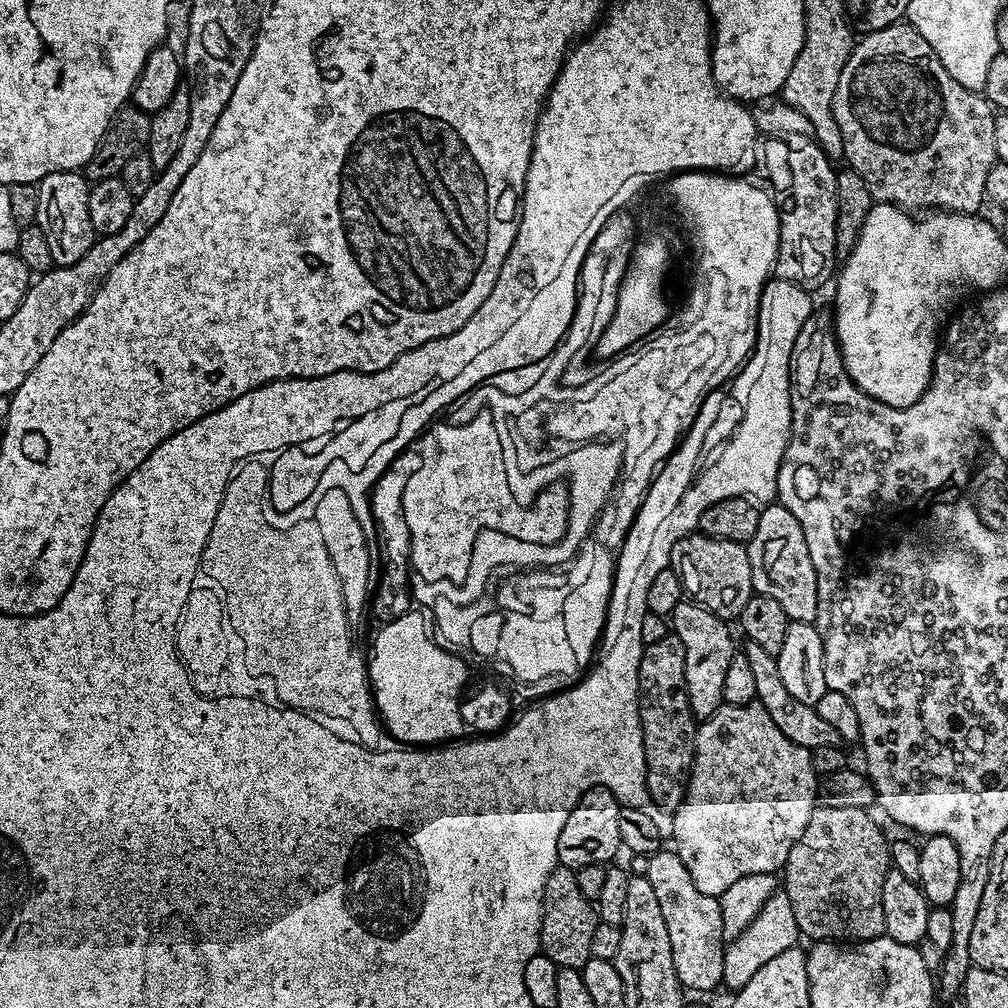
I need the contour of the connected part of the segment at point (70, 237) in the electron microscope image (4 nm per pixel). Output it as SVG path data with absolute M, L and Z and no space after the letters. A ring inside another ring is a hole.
M79 171L55 172L46 174L37 187L38 194L38 223L46 234L46 242L50 242L50 254L53 265L63 266L78 262L98 234L90 222L90 184Z

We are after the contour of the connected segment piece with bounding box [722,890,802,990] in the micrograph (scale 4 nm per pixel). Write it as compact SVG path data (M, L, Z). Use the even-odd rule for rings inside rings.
M777 890L772 897L766 901L765 905L759 910L757 916L739 937L727 945L724 954L724 979L723 987L731 990L739 990L770 962L770 958L778 958L782 950L790 950L797 947L802 933L798 922L794 922L794 906L790 906L790 898L782 891Z

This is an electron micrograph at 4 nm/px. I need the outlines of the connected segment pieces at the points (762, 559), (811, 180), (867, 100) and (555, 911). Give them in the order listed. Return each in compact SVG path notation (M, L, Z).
M769 503L761 511L758 530L754 530L754 538L748 541L746 547L753 589L759 595L779 602L782 610L786 610L789 621L813 623L818 610L818 582L814 574L814 562L810 562L810 550L806 550L806 534L802 534L798 518L794 518L794 514L790 514L783 504Z
M768 138L765 139L764 152L762 144L762 160L769 164L772 168L780 168L780 181L777 182L776 188L780 191L778 195L778 207L780 209L780 245L776 251L776 262L774 265L774 272L781 280L792 280L795 284L802 288L815 290L819 284L824 284L833 279L834 269L837 267L838 261L836 258L836 247L834 246L834 226L836 225L836 172L834 171L833 161L825 156L824 151L820 149L820 145L815 142L789 142L784 138Z
M897 22L885 28L869 31L867 34L869 36L864 36L861 40L859 37L855 41L846 66L842 66L842 74L838 74L838 90L834 90L834 102L832 103L832 113L838 122L838 130L842 130L843 159L848 160L847 167L856 172L858 178L862 178L862 182L866 182L866 190L870 190L873 201L882 204L895 204L896 207L905 210L924 208L920 210L979 213L981 211L980 204L985 203L986 178L990 174L993 164L997 163L998 160L998 156L996 156L997 113L992 105L984 99L981 93L971 92L966 86L954 82L954 78L950 78L946 66L942 66L942 62L938 62L938 54L934 54L930 42L926 42L926 38L922 38L922 34L918 34L918 30L913 28L911 24Z
M563 866L556 867L550 874L550 878L546 882L546 890L544 891L544 917L542 918L542 926L540 927L540 946L543 955L549 956L557 968L583 969L584 963L592 959L590 942L597 923L598 913L593 901L586 899L582 894L582 890L578 890L578 878L575 871Z

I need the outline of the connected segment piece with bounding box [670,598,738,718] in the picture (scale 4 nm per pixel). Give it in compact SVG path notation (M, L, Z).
M685 598L672 611L670 628L686 650L686 690L692 715L697 718L713 716L724 703L722 685L726 682L726 670L738 652L738 644L736 648L732 632L728 629L731 627L701 604Z

